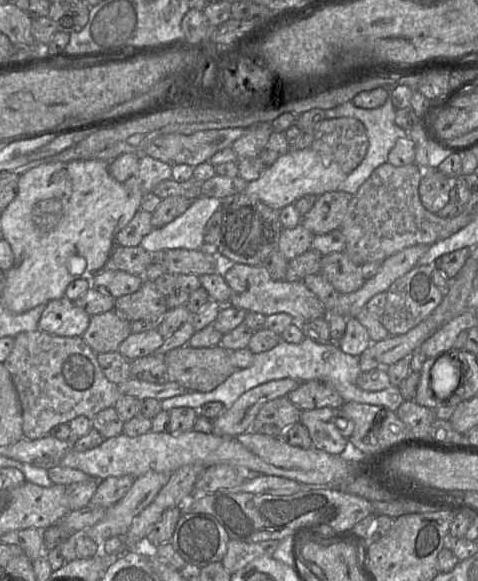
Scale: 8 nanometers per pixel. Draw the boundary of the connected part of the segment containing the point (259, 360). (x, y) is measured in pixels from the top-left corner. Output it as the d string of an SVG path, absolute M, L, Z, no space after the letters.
M304 338L298 344L281 341L272 349L254 354L252 364L244 369L236 369L222 384L210 392L187 391L181 396L160 401L162 411L169 412L173 408L188 407L199 410L204 404L220 402L225 408L230 408L246 391L280 379L293 379L299 382L322 381L332 386L345 402L357 402L382 406L396 413L405 401L398 387L390 386L381 391L369 392L360 389L357 378L362 373L358 357L344 353L335 343L319 344L309 338Z

